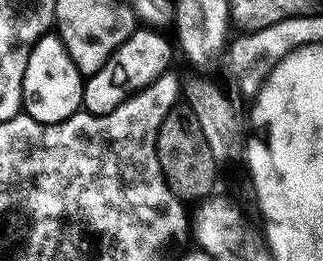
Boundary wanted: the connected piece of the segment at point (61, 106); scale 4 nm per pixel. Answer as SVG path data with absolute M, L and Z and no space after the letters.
M57 34L41 35L28 57L28 69L24 69L22 111L41 123L64 121L82 107L83 86L84 76L72 65L72 57L68 57L68 49L64 49Z

